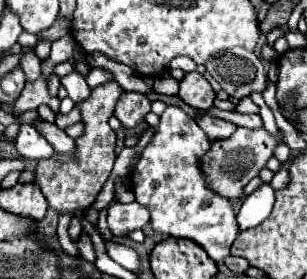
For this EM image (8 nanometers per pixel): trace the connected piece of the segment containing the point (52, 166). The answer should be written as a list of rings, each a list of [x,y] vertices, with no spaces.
[[[109,80],[93,88],[87,100],[77,102],[77,108],[81,110],[85,122],[85,132],[81,138],[77,138],[77,158],[61,158],[61,154],[55,154],[53,158],[39,160],[39,166],[35,170],[35,184],[41,186],[49,206],[57,212],[73,212],[75,208],[87,210],[93,204],[105,180],[109,178],[109,172],[115,162],[115,132],[109,128],[107,120],[113,116],[115,104],[121,94],[123,88],[117,84],[117,80]]]

